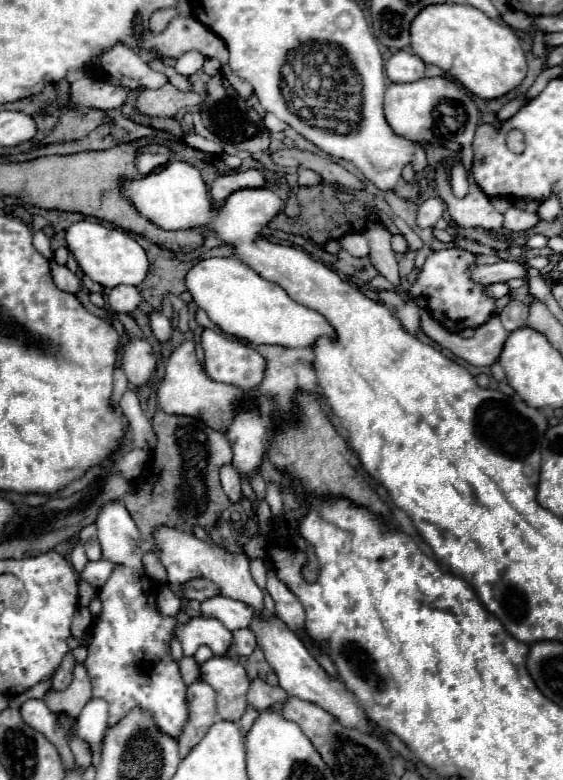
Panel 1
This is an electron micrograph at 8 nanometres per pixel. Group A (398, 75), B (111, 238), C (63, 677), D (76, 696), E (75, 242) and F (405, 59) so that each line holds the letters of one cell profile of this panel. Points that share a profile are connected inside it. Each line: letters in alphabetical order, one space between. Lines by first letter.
A F
B E
C
D

